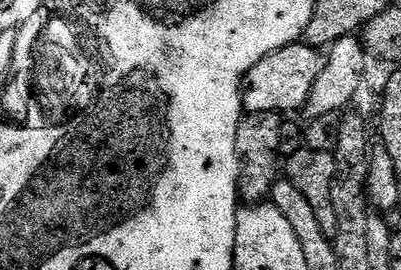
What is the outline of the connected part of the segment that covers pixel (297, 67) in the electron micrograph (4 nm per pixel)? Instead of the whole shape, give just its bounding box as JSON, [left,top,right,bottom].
[243,41,325,114]

